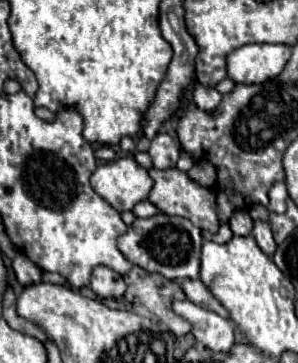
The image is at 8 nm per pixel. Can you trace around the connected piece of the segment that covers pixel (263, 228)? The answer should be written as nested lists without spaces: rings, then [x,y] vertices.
[[[256,220],[254,226],[252,226],[252,236],[256,238],[258,246],[260,246],[268,256],[274,254],[274,250],[276,250],[276,242],[274,242],[274,238],[272,238],[272,230],[270,230],[270,224],[268,224],[268,222]]]

